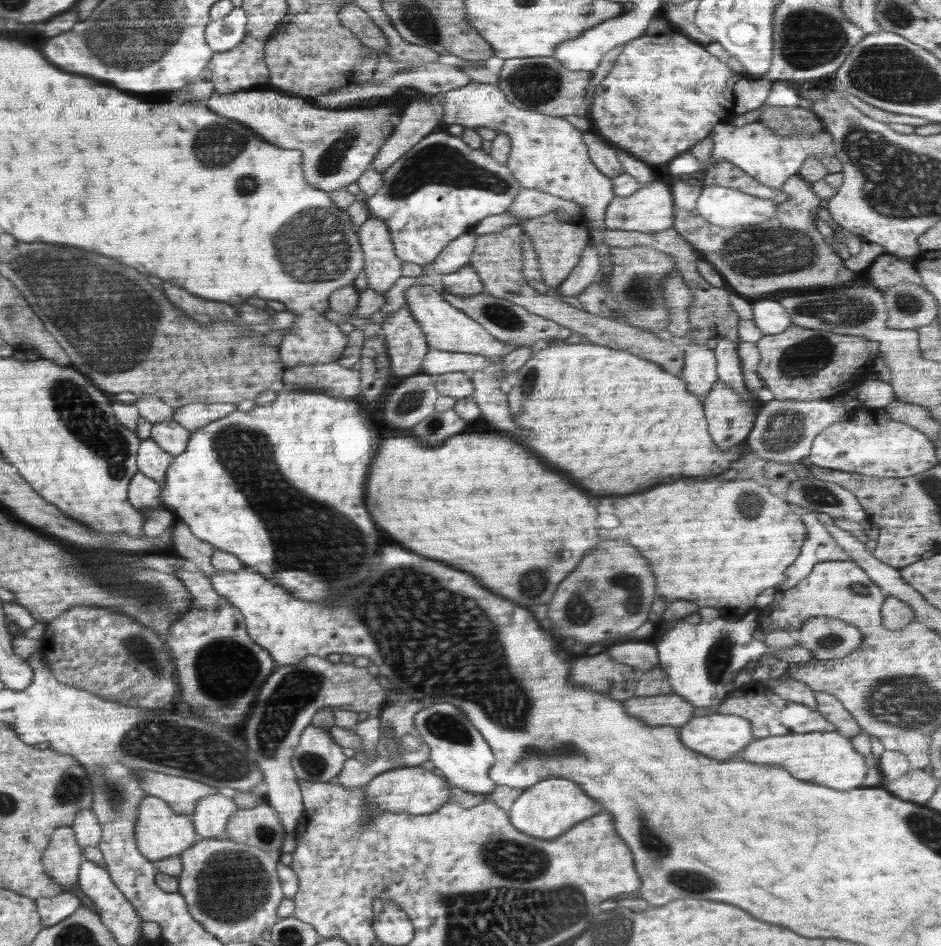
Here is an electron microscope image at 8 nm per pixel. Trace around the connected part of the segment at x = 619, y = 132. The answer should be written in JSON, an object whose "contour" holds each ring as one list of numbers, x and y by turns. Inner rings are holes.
{"contour":[[644,34,624,45,610,72,597,84,588,118,598,136,610,146,626,150,650,164,664,164,686,153,691,146,710,136,717,124,730,118,735,103,734,85,742,78,743,73,733,72,728,63,717,59,704,45,686,35]]}

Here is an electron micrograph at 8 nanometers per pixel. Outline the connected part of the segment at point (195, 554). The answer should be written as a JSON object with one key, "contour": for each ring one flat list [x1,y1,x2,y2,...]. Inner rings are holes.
{"contour":[[176,520,171,536,172,545,179,556,191,560,193,568,199,568,209,577,218,570,211,561,211,556,217,548,209,542,196,538,186,523]]}

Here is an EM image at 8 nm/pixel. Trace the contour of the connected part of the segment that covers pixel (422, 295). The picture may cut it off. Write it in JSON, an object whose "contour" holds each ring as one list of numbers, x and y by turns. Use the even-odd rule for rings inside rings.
{"contour":[[413,285,405,292,406,306,414,315,416,322,421,326,428,346,446,352,480,354,490,360,503,360,512,343,498,341,492,334,478,324,472,317,454,308,441,297,441,293,434,290,431,285]]}

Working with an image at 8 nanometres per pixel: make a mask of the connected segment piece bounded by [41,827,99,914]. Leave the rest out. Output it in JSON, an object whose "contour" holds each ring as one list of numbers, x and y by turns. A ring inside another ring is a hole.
{"contour":[[60,827,51,837,41,861,45,872,52,876,55,884,62,885,68,893,76,895,84,906,99,914,96,904,78,889,79,868,83,860,74,830,71,827]]}

